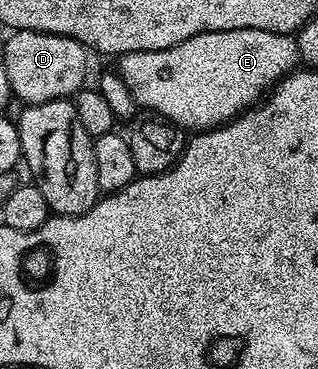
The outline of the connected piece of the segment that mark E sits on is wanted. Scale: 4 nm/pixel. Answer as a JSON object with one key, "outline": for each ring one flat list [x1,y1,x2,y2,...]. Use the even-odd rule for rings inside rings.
{"outline":[[240,28,204,32,163,50,121,55,116,72,143,111,164,116,186,132,213,130,262,101,299,65,294,34]]}

